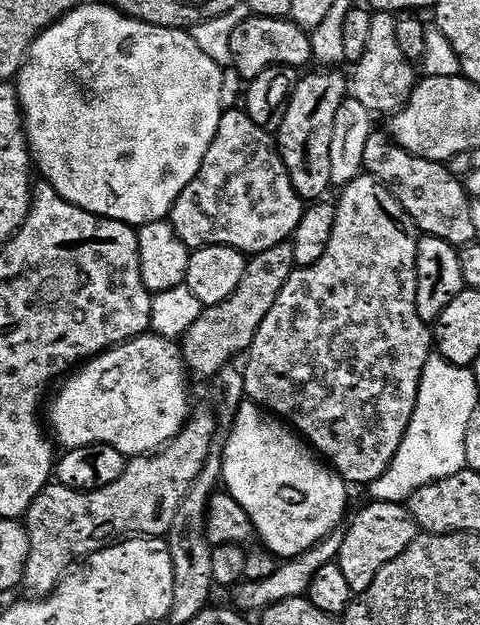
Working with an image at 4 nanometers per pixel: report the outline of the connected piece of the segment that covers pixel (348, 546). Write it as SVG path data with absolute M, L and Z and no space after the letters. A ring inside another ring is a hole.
M371 500L354 517L350 526L344 529L344 543L338 552L336 564L344 571L344 579L348 579L348 587L352 587L355 595L368 591L376 579L376 575L392 559L396 559L420 535L418 524L412 519L409 508L396 501Z

